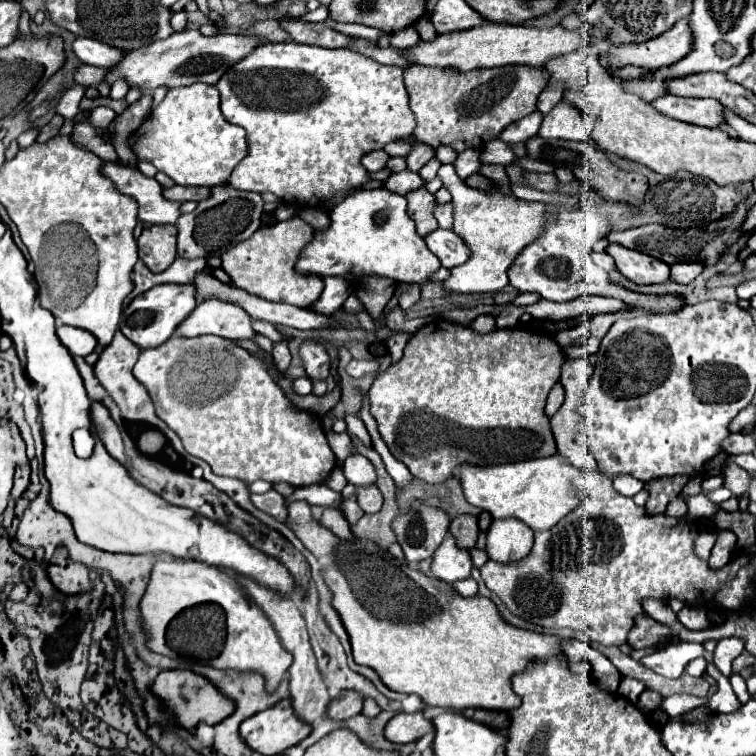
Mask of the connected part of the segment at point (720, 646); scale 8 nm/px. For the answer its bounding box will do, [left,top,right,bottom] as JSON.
[713,637,745,677]

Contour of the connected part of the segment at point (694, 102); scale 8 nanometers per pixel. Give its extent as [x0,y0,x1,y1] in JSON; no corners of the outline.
[651,95,723,127]

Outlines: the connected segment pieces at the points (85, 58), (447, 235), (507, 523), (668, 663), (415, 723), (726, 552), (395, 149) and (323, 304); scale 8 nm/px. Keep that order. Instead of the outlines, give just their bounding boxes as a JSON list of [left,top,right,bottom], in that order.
[[73,37,127,69],[425,229,469,269],[487,519,533,561],[641,641,705,679],[385,711,433,743],[709,529,737,569],[385,141,415,157],[311,277,351,315]]

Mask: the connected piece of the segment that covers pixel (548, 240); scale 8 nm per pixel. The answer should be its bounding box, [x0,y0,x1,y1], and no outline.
[509,197,685,313]

